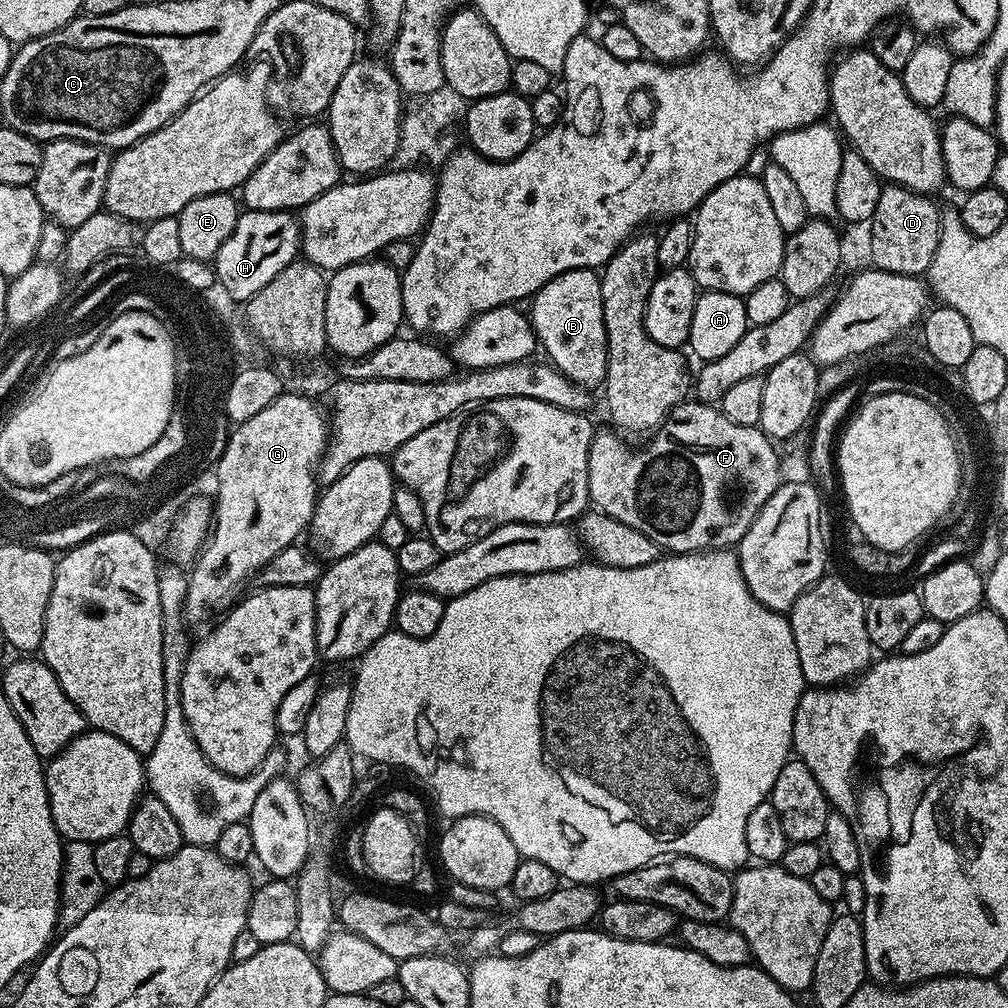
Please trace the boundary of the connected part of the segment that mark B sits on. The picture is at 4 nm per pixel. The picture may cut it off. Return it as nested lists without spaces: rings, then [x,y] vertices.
[[[575,268],[558,274],[531,297],[530,319],[539,347],[552,367],[589,390],[603,385],[608,365],[606,326],[602,318],[600,277],[591,268]]]

